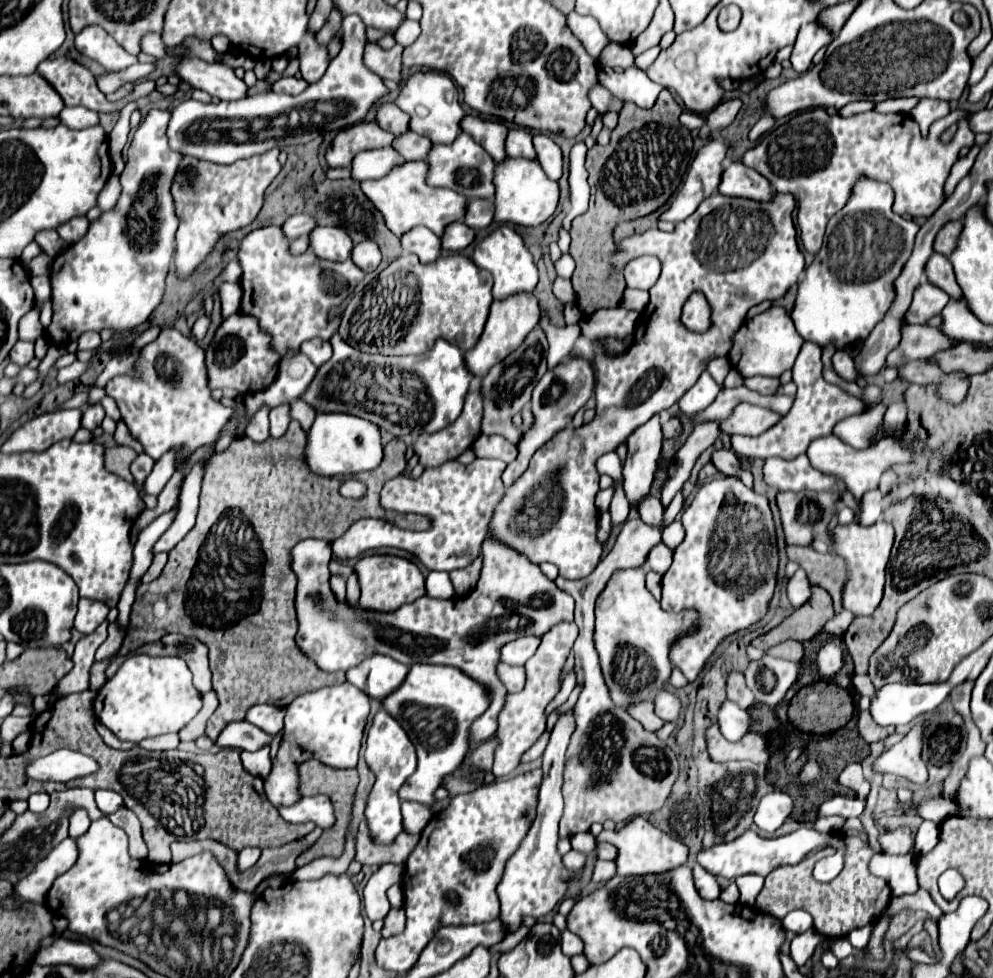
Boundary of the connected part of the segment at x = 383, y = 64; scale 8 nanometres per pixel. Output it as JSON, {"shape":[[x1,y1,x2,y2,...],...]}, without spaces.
{"shape":[[366,44,364,66,376,72,380,78,390,78,394,82,400,82,402,50,384,50,378,44]]}

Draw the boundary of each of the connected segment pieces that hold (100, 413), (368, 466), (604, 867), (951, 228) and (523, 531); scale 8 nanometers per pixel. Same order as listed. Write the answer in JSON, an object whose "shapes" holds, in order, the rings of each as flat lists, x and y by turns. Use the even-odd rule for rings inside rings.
{"shapes":[[[94,404,94,406,88,406,84,410,84,416,82,416,82,426,88,428,88,430,94,430,102,424,104,420,104,408,100,404]],[[318,414,312,430,308,432,306,462,312,472,320,476,352,476,358,472,374,470,380,464,382,440,380,428,368,420,348,414]],[[596,860,596,866,594,866,594,874,592,874,592,882,598,882,598,884,604,884,608,882,608,878,612,878,616,874,616,864,610,860]],[[952,220,952,222,946,222,940,232,936,234,936,240,934,240,934,252,940,252,944,256,950,256,954,246,956,246,956,238,962,230,962,222,960,220]],[[774,192,774,200,770,200,770,202,756,202,756,200,746,200,746,198,730,198,730,196,722,196,722,194,712,194,710,198,706,198,706,202,700,204,700,208,698,208,686,222,676,224,676,230,674,230,674,232,662,232,662,230,658,230,658,228,650,228,650,230,646,230,644,234,630,236,630,238,624,238,622,242,618,242,618,250,620,250,620,252,612,256,616,268,624,268,630,260,634,260,634,258,638,258,638,256,644,256,644,254,656,256,656,258,660,260,660,264,662,264,660,278,658,278,658,282,650,288,650,302,648,302,648,306,642,310,640,318,638,318,638,326,636,326,636,332,634,332,632,346,630,346,624,354,620,354,620,356,606,356,606,354,602,354,602,352,596,348,598,386,596,386,596,392,594,392,594,396,596,396,596,416,594,416,594,420,588,422,588,424,582,424,580,428,570,428,570,426,566,426,566,428,560,430,552,440,548,440,542,448,536,450,536,454,534,454,532,460,530,460,528,470,506,490,504,498,498,502,498,506,496,506,494,514,492,514,492,520,490,520,490,524,488,524,488,534,490,534,494,540,498,540,498,542,502,542,504,546,516,550,518,554,524,554,532,564,540,564,540,562,552,562,552,564,556,564,558,570,560,570,560,576,564,576,564,578,572,578,572,580,576,580,576,578,586,578,586,576,596,568,596,564,600,562,600,554,602,554,602,544,596,540,598,510,596,510,596,506,594,506,594,498,596,498,596,494,598,494,598,480,600,480,600,474,598,474,598,470,596,470,596,460,598,460,602,454,612,452,612,450,616,450,622,442,626,442,626,438,628,438,638,426,642,426,644,422,648,422,648,418,652,418,654,414,658,414,658,412,662,412,662,410,668,410,672,404,676,404,676,402,680,400,680,396,684,396,684,390,688,390,688,386,692,386,692,382,696,382,696,378,706,370,706,364,708,364,712,358,716,358,716,356,726,356,728,350,730,350,730,344,732,344,732,334,734,334,734,330,740,328,740,324,746,320,746,312,748,312,754,304,760,304,762,300,778,300,778,298,782,298,782,296,788,292,790,286,794,286,794,284,798,282,800,274,804,272,804,254,800,252,798,240,796,240,796,226,794,226,794,220,792,220,794,208,796,208,796,202,794,202,792,194,776,194,776,192],[694,290,700,290,700,292,706,294,706,298,708,298,708,302,710,302,710,306,712,306,712,312,714,312,714,314,712,314,712,326,710,326,710,330,704,332,704,334,692,334,692,332,686,330,684,324,680,322,682,304,686,302,686,298,688,298]]]}

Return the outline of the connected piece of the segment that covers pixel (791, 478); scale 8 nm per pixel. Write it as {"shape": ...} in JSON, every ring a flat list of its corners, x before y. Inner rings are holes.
{"shape":[[806,454,784,460,784,458,768,458,764,464,764,480,772,488,780,492,800,492,800,490,832,490,836,484,836,476,822,474,820,470,812,468]]}

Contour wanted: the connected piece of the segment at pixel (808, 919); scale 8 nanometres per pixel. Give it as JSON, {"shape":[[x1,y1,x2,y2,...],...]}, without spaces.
{"shape":[[794,910,786,918,782,918,782,924,786,930,792,930,796,934,802,934,812,928,812,916,804,910]]}

